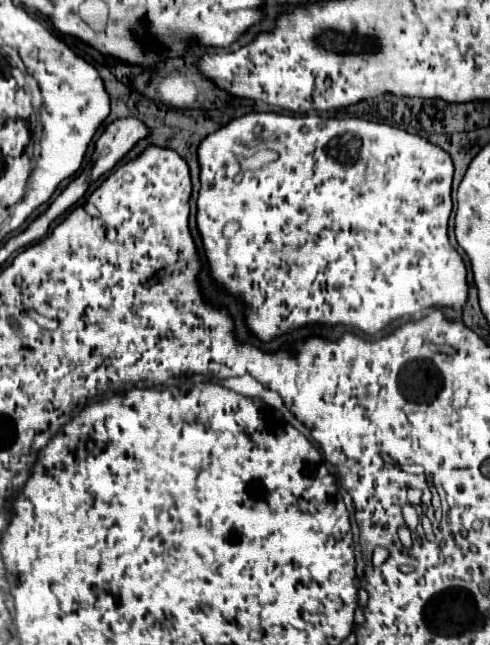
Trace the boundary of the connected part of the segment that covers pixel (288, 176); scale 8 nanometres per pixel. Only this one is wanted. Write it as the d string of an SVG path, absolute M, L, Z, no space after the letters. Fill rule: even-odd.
M251 112L240 117L240 119L234 119L230 121L228 125L224 125L222 129L218 129L216 133L208 135L200 147L198 147L198 159L200 159L200 181L202 181L202 187L200 187L200 195L198 195L198 213L196 213L196 221L198 221L198 231L202 235L202 243L204 243L204 249L206 249L206 255L208 255L208 263L210 263L210 273L214 275L214 279L226 289L230 291L232 295L238 295L244 303L246 303L246 325L248 329L258 335L258 339L262 341L270 341L274 339L276 335L284 335L288 333L290 329L298 329L308 327L311 323L326 323L326 325L336 325L336 323L344 323L345 326L356 328L358 331L364 331L366 336L372 337L374 334L381 332L387 332L412 319L414 317L422 317L424 313L428 313L430 307L458 307L466 301L468 297L468 285L466 285L466 267L464 267L464 261L460 257L460 253L450 245L450 239L448 239L448 219L450 219L450 213L452 213L452 199L450 199L450 187L452 187L452 175L454 175L454 167L452 167L452 161L450 161L450 155L440 149L438 145L432 145L428 143L426 139L418 137L418 135L412 135L412 133L406 133L404 129L398 129L398 127L388 127L388 124L371 121L360 117L342 117L342 119L336 119L330 117L318 117L318 115L281 115L280 112ZM260 151L272 151L276 153L274 159L266 161L266 163L254 163L252 155L260 153Z

